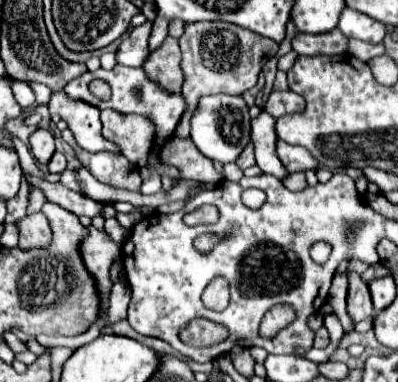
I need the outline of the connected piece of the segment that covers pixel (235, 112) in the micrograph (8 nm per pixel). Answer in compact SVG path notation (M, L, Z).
M207 95L201 97L193 117L191 117L191 139L195 147L209 159L231 163L247 147L251 133L249 107L241 95Z

